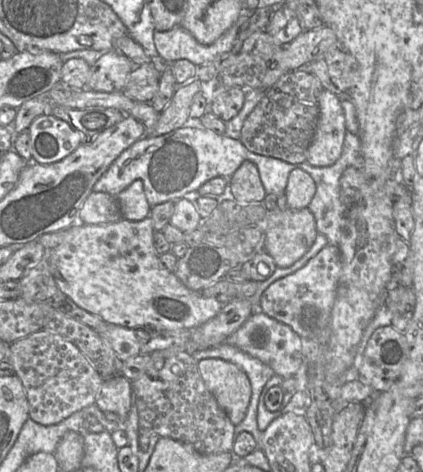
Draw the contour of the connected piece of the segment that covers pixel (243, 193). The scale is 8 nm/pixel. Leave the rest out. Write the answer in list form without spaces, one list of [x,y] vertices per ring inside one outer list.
[[[245,160],[228,179],[228,195],[240,204],[261,204],[266,196],[257,167]]]

